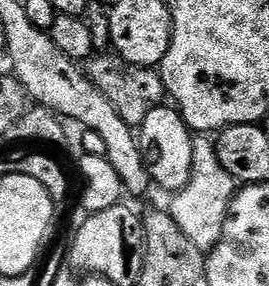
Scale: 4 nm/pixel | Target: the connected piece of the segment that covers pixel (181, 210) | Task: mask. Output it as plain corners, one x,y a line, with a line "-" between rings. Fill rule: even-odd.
200,137
193,145
193,161
188,181
183,189
173,196
175,198
168,211
189,241
195,243
198,249
208,251
215,248
221,240
222,226
235,192
236,182
218,162
213,142

